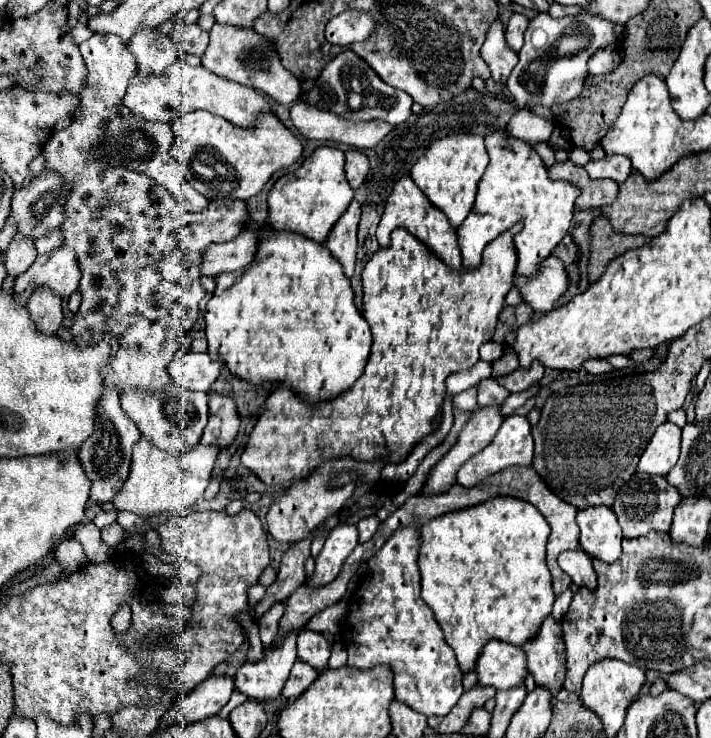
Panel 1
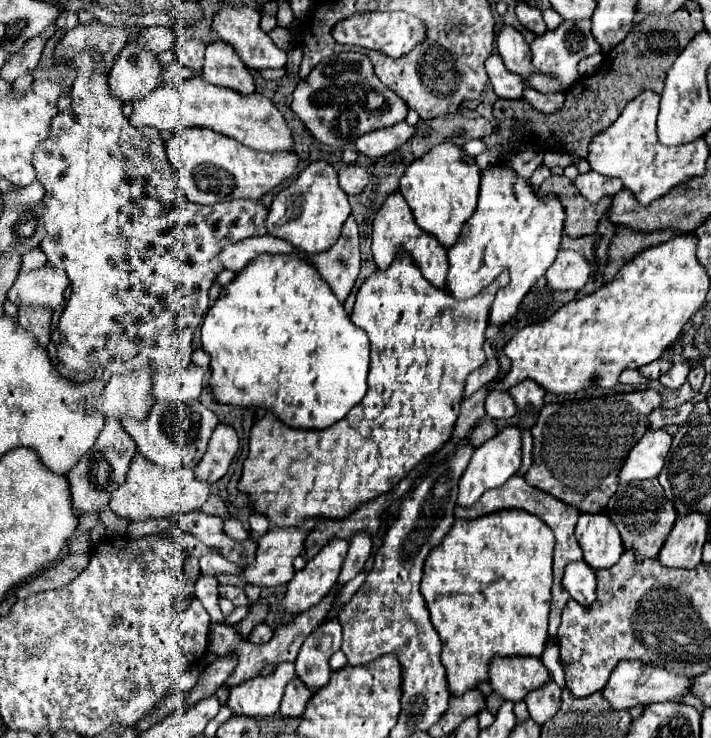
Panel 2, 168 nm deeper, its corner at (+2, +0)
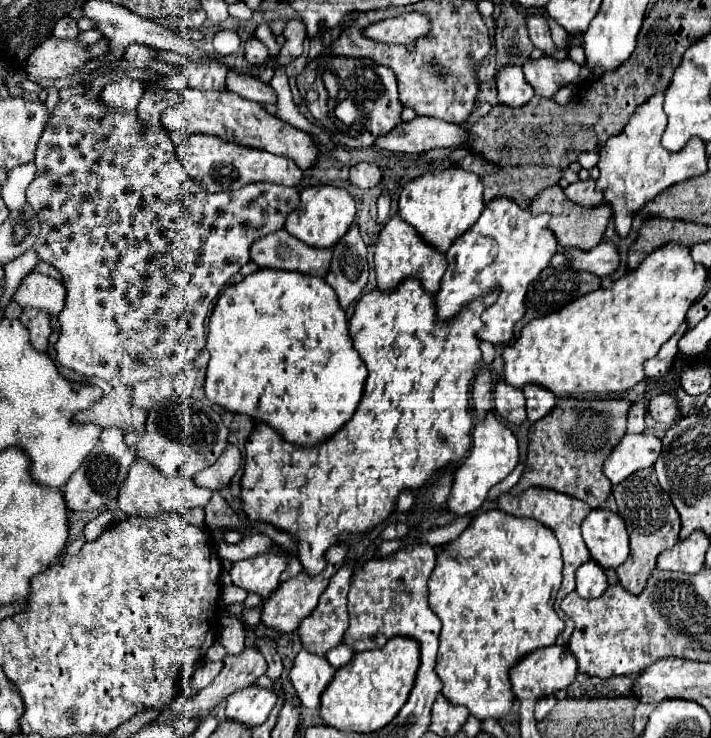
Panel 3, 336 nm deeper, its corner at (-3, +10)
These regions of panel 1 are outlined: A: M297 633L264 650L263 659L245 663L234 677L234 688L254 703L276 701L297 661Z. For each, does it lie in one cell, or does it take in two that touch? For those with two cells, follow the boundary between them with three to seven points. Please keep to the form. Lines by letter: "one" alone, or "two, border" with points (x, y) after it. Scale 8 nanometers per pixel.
A: one

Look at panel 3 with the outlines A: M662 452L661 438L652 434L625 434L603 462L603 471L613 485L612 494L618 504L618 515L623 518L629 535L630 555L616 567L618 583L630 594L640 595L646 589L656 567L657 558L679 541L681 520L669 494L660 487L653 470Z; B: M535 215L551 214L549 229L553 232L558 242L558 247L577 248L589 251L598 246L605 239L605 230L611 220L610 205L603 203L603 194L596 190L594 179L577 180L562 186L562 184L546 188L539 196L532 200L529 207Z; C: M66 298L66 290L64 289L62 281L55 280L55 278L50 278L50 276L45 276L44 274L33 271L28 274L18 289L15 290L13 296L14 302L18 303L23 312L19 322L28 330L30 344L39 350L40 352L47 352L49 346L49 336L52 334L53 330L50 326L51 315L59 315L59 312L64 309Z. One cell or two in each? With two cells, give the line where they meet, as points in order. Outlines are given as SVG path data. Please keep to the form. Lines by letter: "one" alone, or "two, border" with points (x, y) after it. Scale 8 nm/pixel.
A: two, border (652, 467), (647, 466), (637, 469), (621, 482), (613, 485)
B: two, border (563, 186), (563, 193), (571, 201), (585, 208), (592, 208), (602, 203)
C: two, border (23, 310), (28, 308), (42, 309), (50, 315)

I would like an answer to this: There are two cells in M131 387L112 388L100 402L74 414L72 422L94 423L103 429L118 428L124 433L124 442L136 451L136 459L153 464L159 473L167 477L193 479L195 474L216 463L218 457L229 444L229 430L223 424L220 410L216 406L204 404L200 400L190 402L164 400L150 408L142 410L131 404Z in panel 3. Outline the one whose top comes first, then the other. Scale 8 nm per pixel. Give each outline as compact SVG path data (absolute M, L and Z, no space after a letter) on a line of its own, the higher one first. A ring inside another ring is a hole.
M118 386L112 388L100 402L94 406L74 414L72 422L94 423L103 429L106 427L118 428L123 433L133 431L141 433L145 429L147 411L132 406L131 387Z
M164 400L147 410L145 429L141 433L127 431L124 442L136 451L136 459L153 464L167 477L193 479L195 474L216 463L229 444L229 430L223 424L220 410L200 400L190 402Z

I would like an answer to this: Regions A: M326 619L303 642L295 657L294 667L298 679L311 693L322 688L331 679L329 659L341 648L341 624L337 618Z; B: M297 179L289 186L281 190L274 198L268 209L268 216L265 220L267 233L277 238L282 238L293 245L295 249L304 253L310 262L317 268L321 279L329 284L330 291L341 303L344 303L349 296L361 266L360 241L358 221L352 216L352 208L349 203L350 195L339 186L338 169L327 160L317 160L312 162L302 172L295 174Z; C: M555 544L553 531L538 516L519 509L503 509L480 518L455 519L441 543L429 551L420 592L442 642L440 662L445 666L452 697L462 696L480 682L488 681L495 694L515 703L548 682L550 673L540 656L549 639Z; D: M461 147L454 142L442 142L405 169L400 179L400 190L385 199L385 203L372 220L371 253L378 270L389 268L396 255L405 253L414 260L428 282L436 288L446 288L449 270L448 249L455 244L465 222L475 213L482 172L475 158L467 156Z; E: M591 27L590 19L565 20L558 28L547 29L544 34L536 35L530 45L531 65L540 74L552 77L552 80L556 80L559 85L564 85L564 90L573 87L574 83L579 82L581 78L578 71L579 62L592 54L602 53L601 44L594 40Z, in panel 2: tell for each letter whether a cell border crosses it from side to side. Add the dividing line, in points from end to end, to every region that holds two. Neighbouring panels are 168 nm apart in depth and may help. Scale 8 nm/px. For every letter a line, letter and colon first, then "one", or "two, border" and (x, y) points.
A: one
B: two, border (351, 215), (342, 223), (341, 231), (336, 241), (330, 247), (313, 254), (309, 258)
C: two, border (539, 657), (533, 655), (495, 655), (487, 666), (488, 681)
D: two, border (400, 190), (416, 223), (448, 248)
E: one

